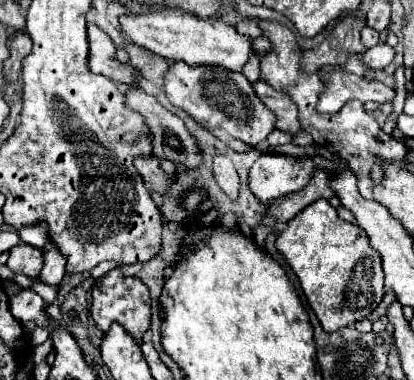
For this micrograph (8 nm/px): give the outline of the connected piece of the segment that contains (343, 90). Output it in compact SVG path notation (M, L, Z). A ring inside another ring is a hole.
M335 69L333 73L319 71L327 83L327 89L319 97L317 111L321 113L337 113L347 101L359 99L363 103L377 101L377 103L393 103L395 89L387 87L379 81L369 81L365 77L351 75L343 69Z

